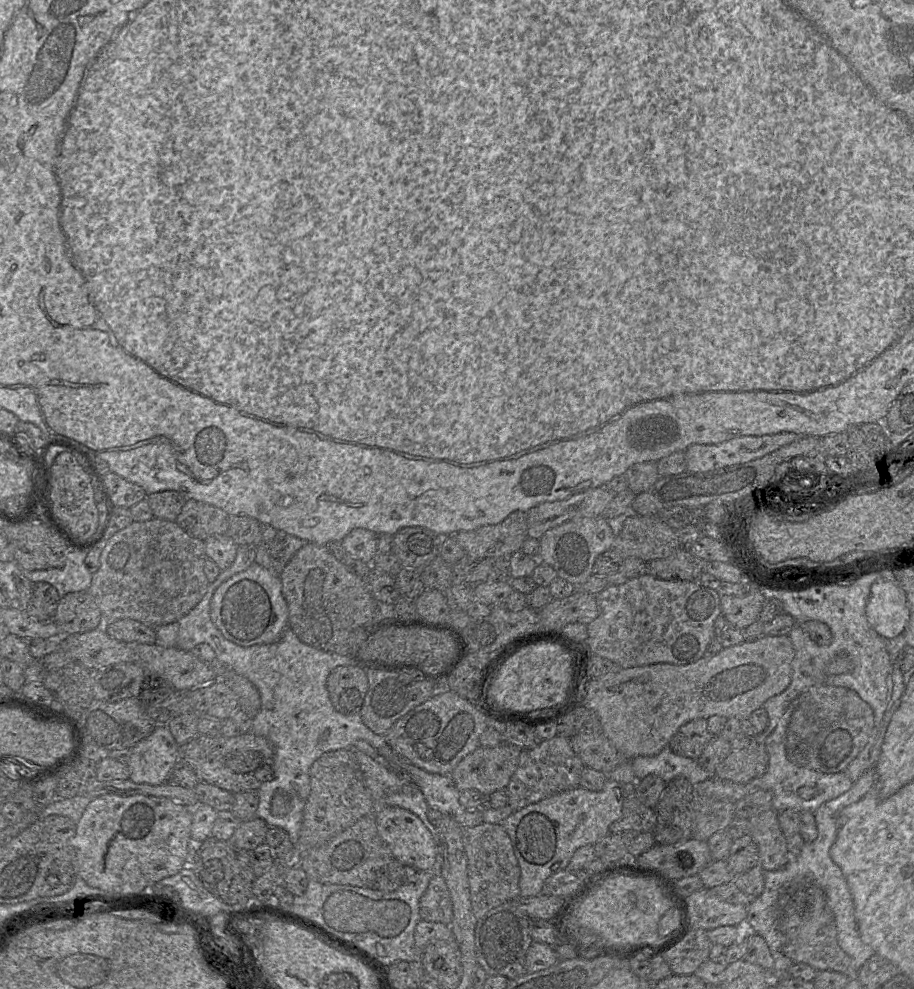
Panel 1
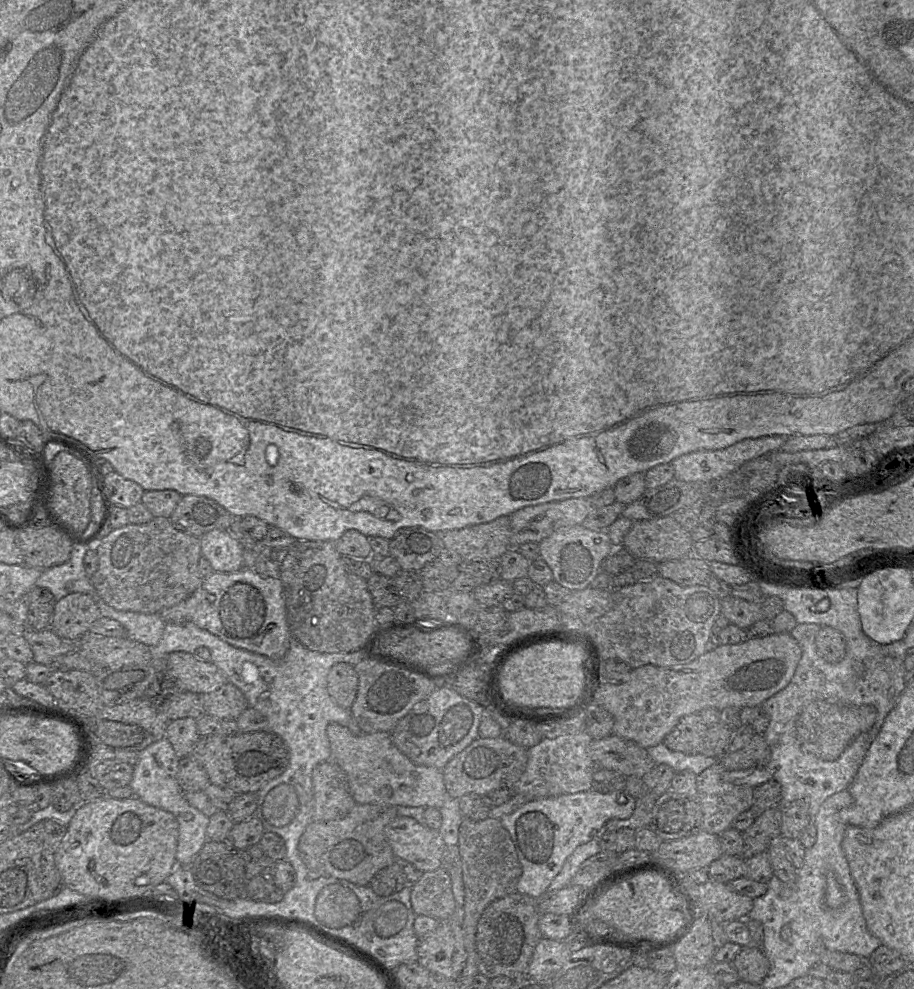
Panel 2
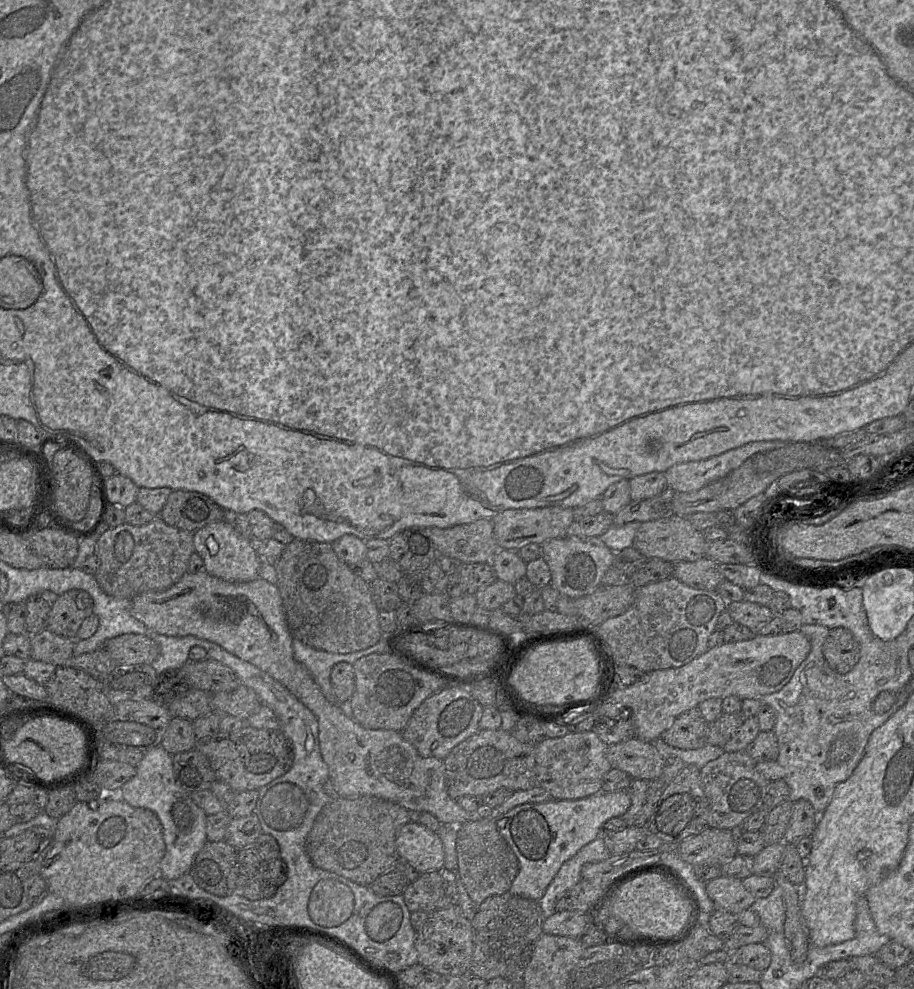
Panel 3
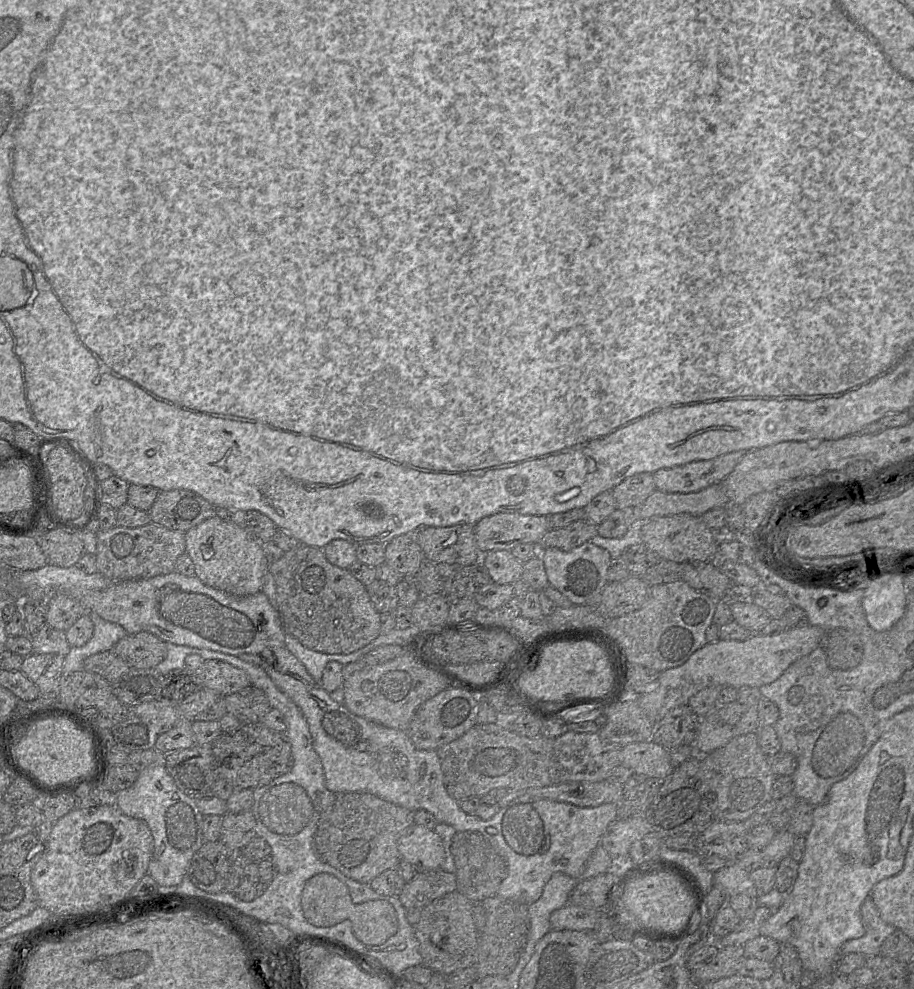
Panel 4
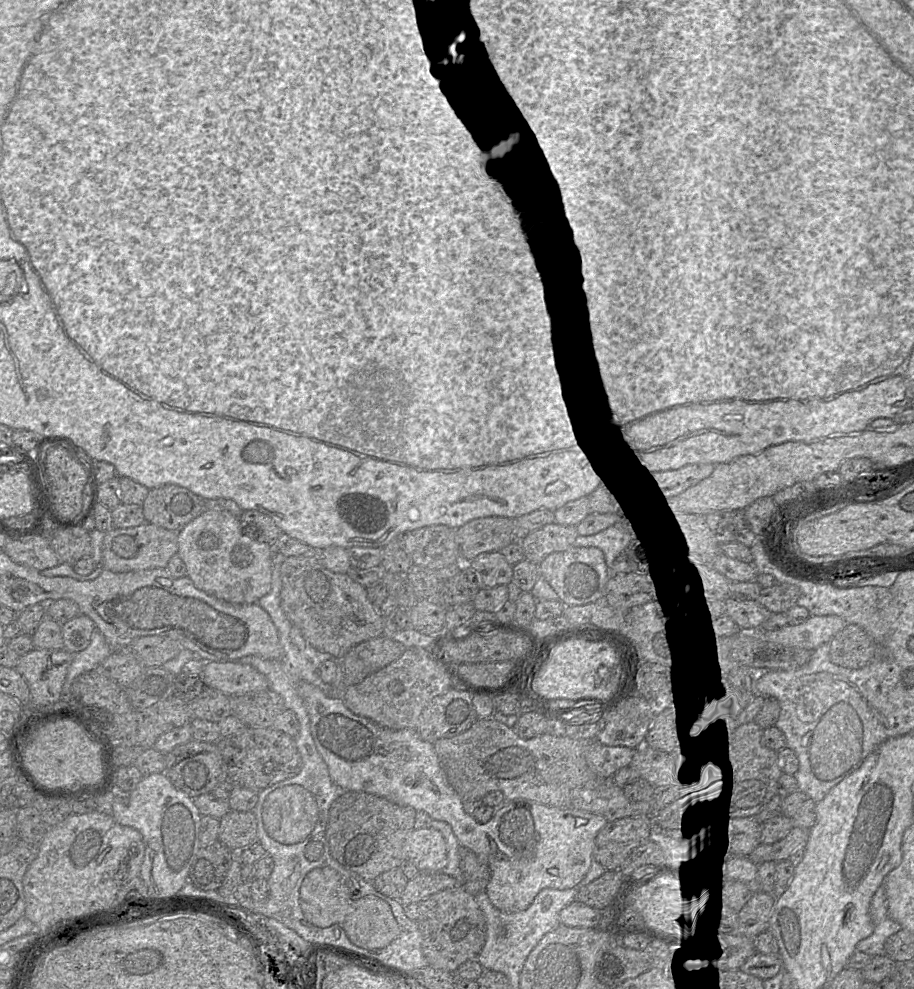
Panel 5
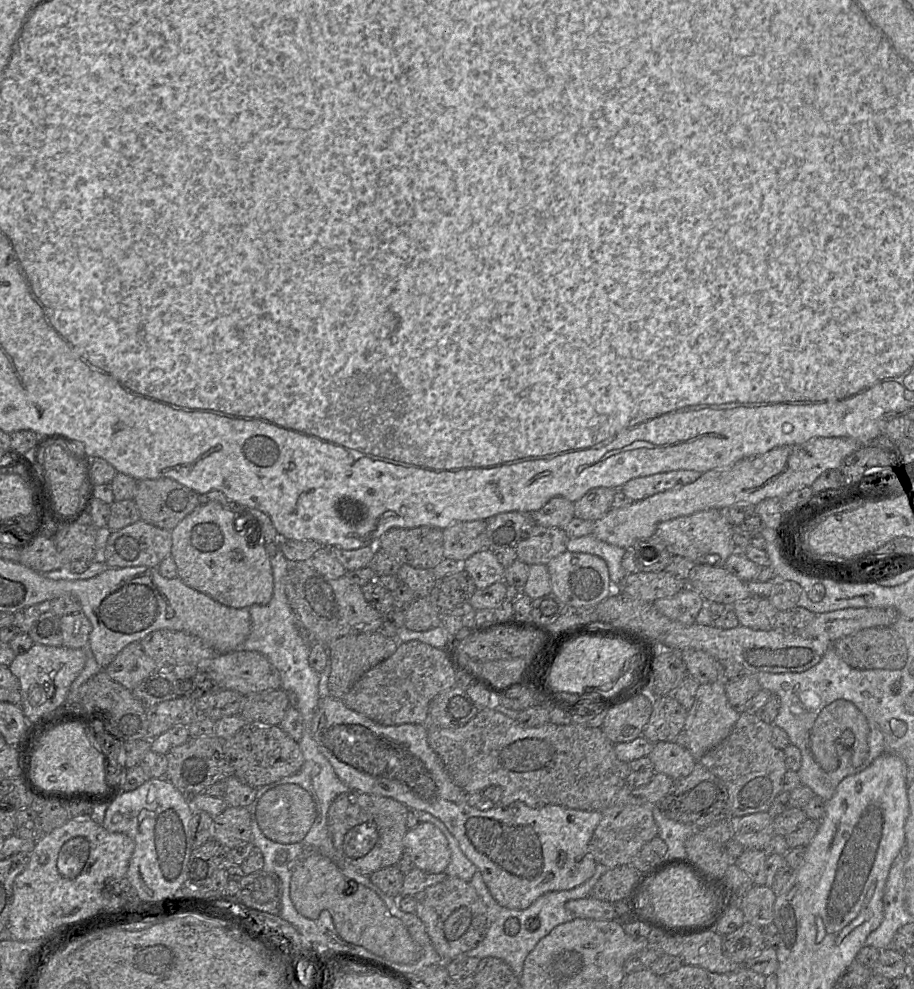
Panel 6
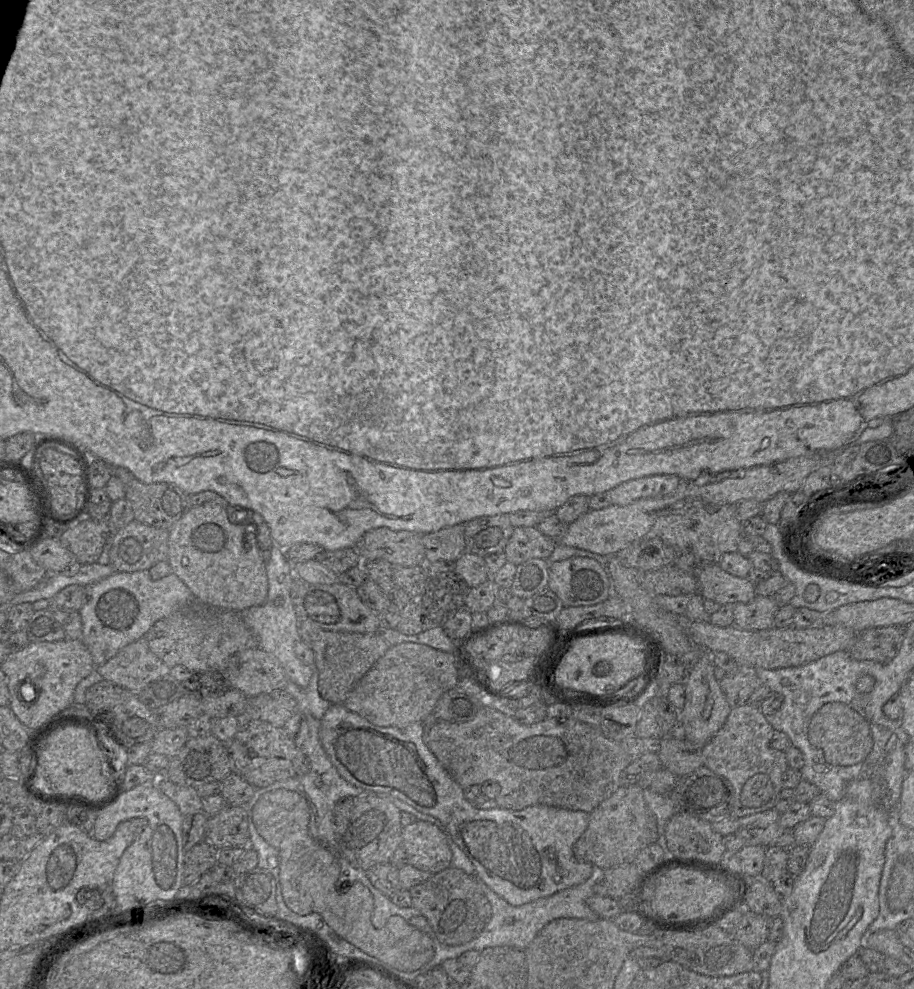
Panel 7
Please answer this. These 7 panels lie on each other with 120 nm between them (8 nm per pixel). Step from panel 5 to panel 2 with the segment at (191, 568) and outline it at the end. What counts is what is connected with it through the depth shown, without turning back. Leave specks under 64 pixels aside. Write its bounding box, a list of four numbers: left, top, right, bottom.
[200,529,244,573]

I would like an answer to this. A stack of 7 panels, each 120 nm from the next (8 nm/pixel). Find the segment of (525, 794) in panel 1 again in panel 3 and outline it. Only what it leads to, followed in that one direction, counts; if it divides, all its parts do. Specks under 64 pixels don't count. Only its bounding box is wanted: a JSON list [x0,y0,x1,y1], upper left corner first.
[535,731,612,799]

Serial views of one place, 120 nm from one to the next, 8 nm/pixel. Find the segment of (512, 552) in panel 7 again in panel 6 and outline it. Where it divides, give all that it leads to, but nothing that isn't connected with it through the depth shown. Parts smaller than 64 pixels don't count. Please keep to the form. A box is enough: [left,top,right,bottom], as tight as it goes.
[515,525,569,566]

